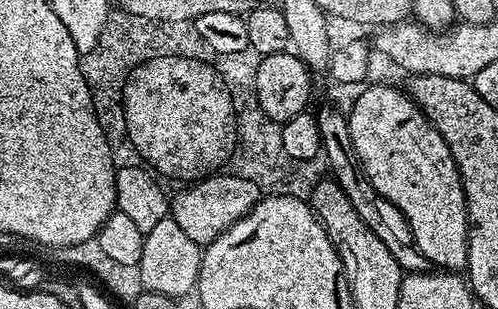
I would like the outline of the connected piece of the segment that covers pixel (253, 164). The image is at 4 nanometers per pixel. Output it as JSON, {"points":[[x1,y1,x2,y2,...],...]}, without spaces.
{"points":[[202,36,192,38,188,42,188,50,184,54,200,54,200,58,216,58,220,55,220,69,229,73,232,81,240,82,237,90,241,98,238,109,240,118,236,122,236,148,232,151,230,159,231,173,245,180,252,180,258,184,261,191,268,194,285,194,295,198,311,199,312,190,316,187,318,173,312,162,294,160,286,153,286,147,282,144,281,123,270,120,266,112,262,112,256,85,258,84,258,64,262,55,251,48,233,54,219,54,202,40]]}

